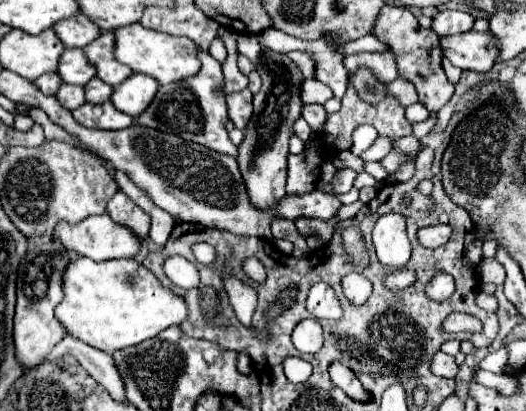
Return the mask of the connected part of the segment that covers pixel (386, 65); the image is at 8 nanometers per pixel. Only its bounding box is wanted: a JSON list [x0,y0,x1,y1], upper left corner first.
[345,53,399,84]

